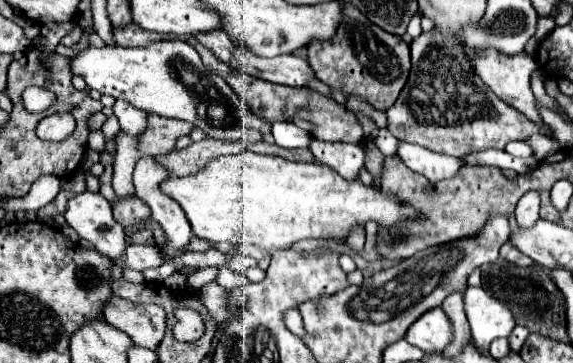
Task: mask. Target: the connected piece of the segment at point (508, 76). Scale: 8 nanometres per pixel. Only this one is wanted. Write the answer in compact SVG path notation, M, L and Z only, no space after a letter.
M465 47L467 55L473 59L473 67L475 67L475 73L485 81L485 85L489 85L493 89L493 93L507 101L507 105L519 109L523 115L531 117L531 121L539 121L539 125L545 125L543 119L539 117L539 111L535 107L535 97L533 97L533 91L531 91L531 73L539 67L535 55L529 55L529 53L517 53L517 55L503 55L503 53L497 53L495 49L487 49L485 53L473 53Z

